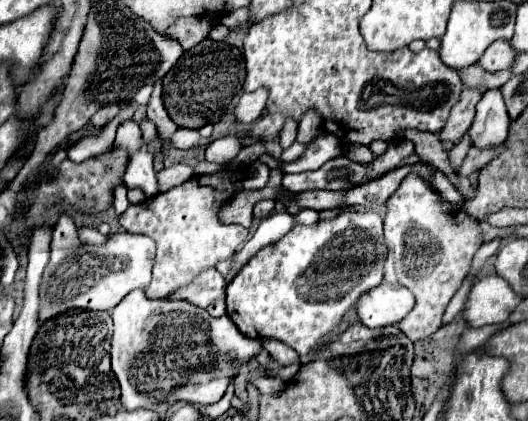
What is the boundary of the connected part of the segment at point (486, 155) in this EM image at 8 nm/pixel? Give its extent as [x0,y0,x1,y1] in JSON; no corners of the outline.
[460,143,504,175]

